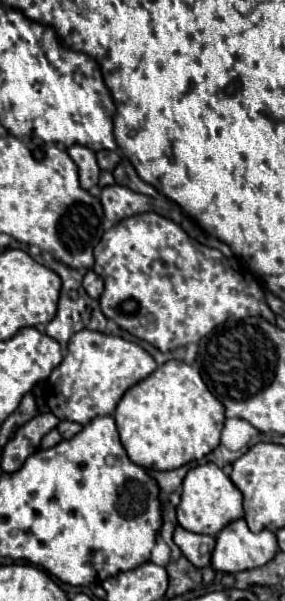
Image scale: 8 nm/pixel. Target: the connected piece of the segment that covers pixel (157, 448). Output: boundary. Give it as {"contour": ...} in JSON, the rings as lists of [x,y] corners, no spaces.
{"contour":[[[168,361],[124,393],[114,411],[120,441],[132,463],[170,471],[212,453],[224,427],[224,405],[208,391],[200,371],[184,361]]]}

